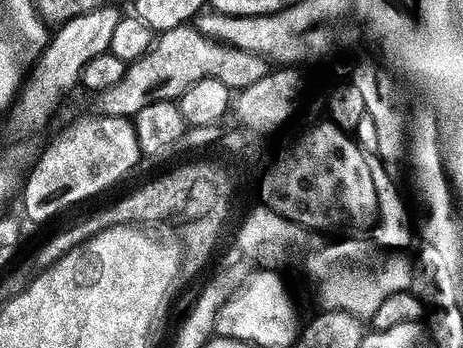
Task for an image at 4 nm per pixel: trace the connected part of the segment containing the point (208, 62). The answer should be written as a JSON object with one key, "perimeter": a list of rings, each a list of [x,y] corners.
{"perimeter":[[[191,24],[164,31],[158,38],[159,42],[154,41],[151,48],[128,67],[119,84],[100,95],[101,114],[133,120],[148,106],[150,109],[158,102],[180,100],[191,87],[205,79],[216,79],[230,91],[240,92],[263,80],[271,71],[268,59],[208,38]]]}

